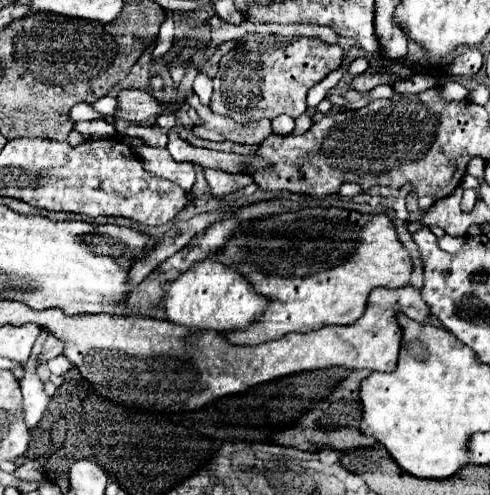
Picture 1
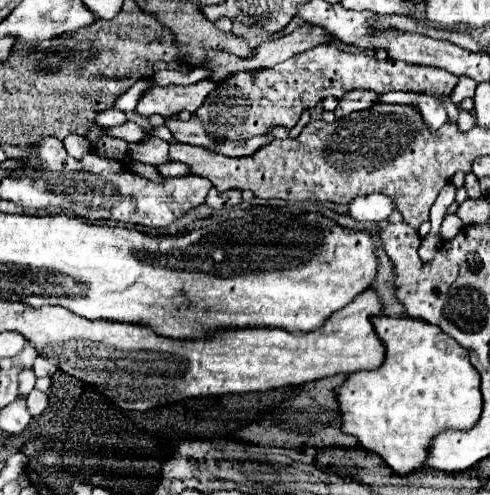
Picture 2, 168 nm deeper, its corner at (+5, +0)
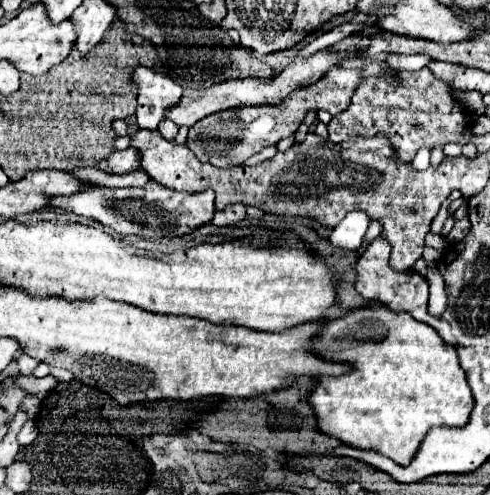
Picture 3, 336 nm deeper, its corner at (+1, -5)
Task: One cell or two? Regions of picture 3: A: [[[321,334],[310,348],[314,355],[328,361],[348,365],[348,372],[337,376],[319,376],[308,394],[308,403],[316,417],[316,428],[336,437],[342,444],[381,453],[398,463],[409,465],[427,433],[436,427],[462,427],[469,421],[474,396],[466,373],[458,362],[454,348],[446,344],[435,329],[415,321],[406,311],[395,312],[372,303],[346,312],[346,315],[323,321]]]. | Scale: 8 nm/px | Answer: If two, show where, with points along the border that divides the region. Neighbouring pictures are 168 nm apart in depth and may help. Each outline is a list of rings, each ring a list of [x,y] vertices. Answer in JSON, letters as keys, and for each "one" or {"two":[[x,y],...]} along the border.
{"A":"one"}

